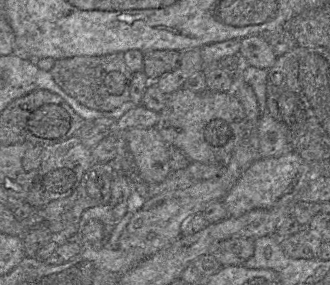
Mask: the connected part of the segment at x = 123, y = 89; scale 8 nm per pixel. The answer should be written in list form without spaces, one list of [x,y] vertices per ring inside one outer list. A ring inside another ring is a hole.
[[[123,53],[58,59],[49,72],[59,87],[90,109],[113,111],[131,101],[130,85],[133,73],[125,64]]]

